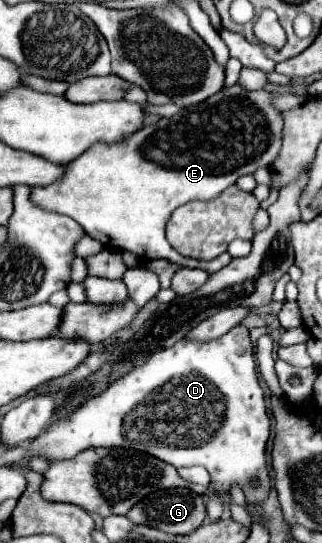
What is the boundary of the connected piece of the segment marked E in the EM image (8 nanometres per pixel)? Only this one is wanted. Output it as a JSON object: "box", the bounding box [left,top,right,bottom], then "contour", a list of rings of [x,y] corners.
{"box":[32,85,282,273],"contour":[[[240,85],[222,89],[222,93],[206,99],[196,107],[184,109],[172,119],[160,119],[156,125],[144,127],[116,143],[94,143],[90,151],[76,157],[72,163],[64,165],[64,179],[56,179],[48,187],[32,187],[32,203],[44,207],[52,213],[62,213],[72,217],[84,227],[84,231],[118,251],[130,251],[144,261],[168,259],[180,267],[196,267],[208,273],[216,273],[230,263],[230,255],[220,255],[212,261],[198,261],[182,257],[168,245],[166,221],[172,211],[190,201],[212,201],[226,187],[234,185],[238,177],[254,173],[258,167],[268,167],[276,159],[282,143],[282,113],[270,105],[270,93],[266,91],[246,91]]]}

